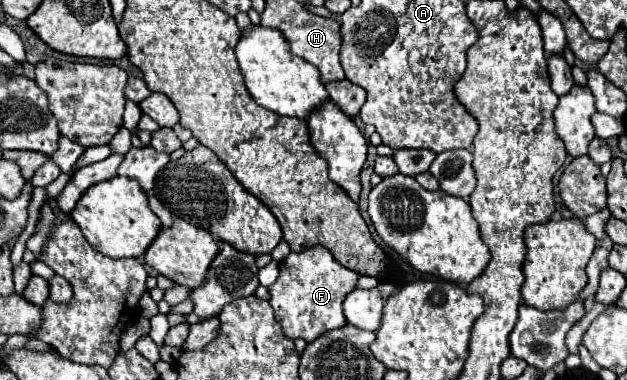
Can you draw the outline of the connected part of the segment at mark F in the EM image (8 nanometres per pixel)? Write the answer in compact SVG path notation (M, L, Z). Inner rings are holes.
M322 246L292 252L280 264L278 280L268 288L270 306L274 308L276 320L282 326L282 334L290 340L302 338L306 342L314 342L320 334L330 332L334 328L342 328L346 324L342 302L346 294L356 288L356 282L358 274L336 262L334 256Z

